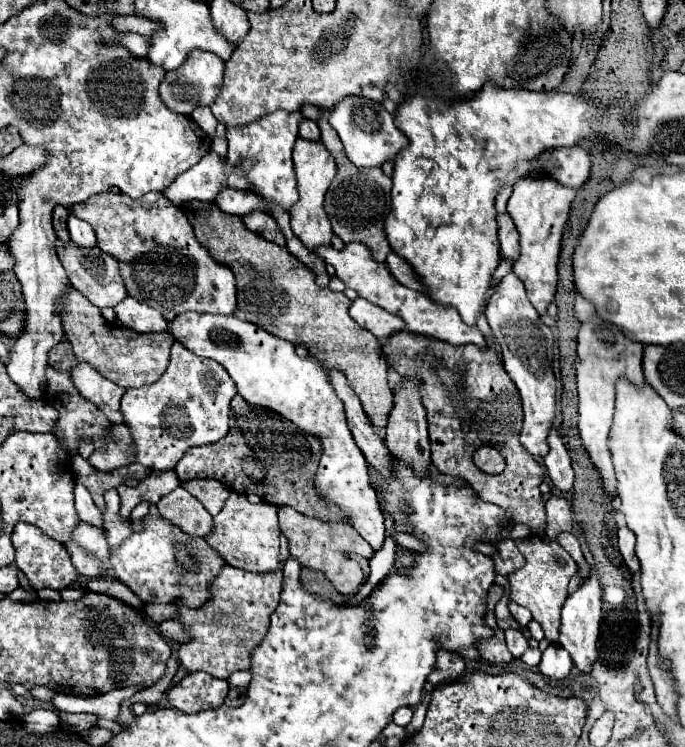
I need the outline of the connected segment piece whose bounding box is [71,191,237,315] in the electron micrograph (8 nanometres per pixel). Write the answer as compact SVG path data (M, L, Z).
M105 191L99 195L91 195L83 203L77 203L75 207L71 207L71 211L77 217L83 217L87 223L91 223L91 227L97 233L97 247L119 259L119 269L125 279L127 291L137 301L143 301L157 311L173 311L173 313L199 311L199 313L233 315L237 311L235 275L227 265L217 263L209 255L209 251L203 245L199 245L187 217L183 217L181 209L173 205L163 193L151 191L141 199L131 199L123 193Z

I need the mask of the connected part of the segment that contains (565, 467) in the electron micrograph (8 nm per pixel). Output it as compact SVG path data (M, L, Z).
M557 429L551 431L549 435L549 447L551 451L547 453L545 457L545 467L547 467L547 473L553 481L553 485L567 493L573 489L573 469L571 469L571 459L569 459L569 453L557 433Z

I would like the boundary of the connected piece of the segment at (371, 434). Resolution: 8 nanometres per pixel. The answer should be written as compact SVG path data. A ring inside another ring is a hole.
M335 369L327 371L327 373L329 373L331 385L333 385L337 397L345 405L345 415L347 415L349 429L351 429L359 449L363 451L369 467L375 473L379 473L383 479L389 479L391 477L391 455L389 455L389 449L385 445L383 437L379 437L379 433L367 421L367 415L363 413L359 397L355 397L353 389L347 385L347 379L343 377L343 373L339 373Z

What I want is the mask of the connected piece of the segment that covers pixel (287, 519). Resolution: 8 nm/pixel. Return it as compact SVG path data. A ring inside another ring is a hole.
M285 507L285 511L279 511L279 527L281 533L287 537L289 555L295 557L301 567L309 567L325 573L325 577L335 585L335 589L341 595L357 593L359 585L363 583L363 573L359 563L347 559L345 553L359 553L363 557L373 557L373 549L349 523L309 519L297 513L295 509Z

